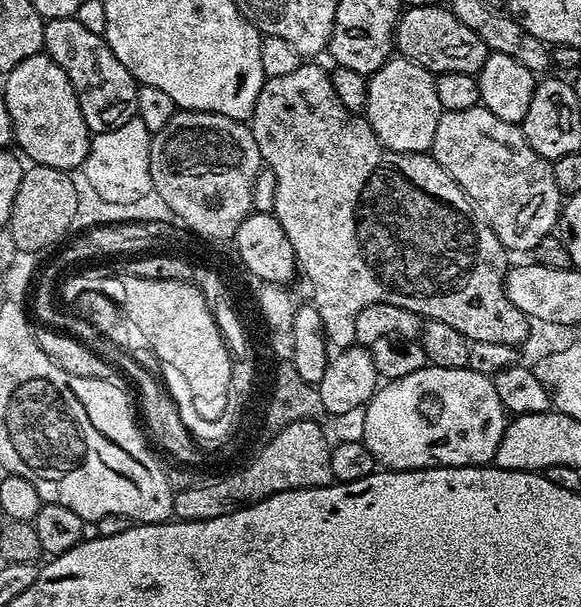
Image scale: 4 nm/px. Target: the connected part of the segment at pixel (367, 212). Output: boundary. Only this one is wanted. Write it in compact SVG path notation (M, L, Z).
M305 61L294 72L287 76L274 76L265 81L262 92L258 92L258 100L254 104L254 112L250 119L252 135L258 144L260 161L270 173L276 177L276 195L272 198L271 209L274 211L278 224L282 224L282 232L286 232L286 240L294 248L296 264L301 275L308 277L312 285L311 305L318 308L318 316L322 316L322 328L325 339L337 351L348 349L356 342L354 336L354 320L362 308L370 308L370 304L394 304L398 308L408 309L416 313L421 319L441 321L456 328L470 343L489 342L490 344L506 344L513 348L527 343L530 338L530 319L523 314L510 299L504 287L504 279L510 269L509 251L494 236L494 232L486 225L483 218L476 213L472 201L466 196L466 192L454 179L438 164L431 153L411 154L410 152L394 152L374 136L367 118L352 114L346 108L342 108L342 100L332 87L332 75L326 69L315 66L315 61Z

